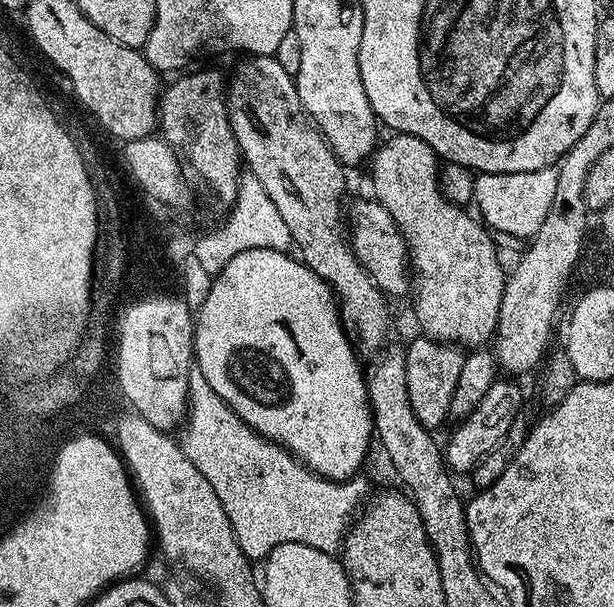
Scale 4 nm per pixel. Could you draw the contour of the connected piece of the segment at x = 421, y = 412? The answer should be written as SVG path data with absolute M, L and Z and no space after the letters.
M418 336L405 346L405 388L409 388L409 405L413 407L413 416L423 427L432 432L449 418L449 403L453 400L453 392L457 388L457 380L461 376L461 364L465 354L460 347L449 342L435 342L426 336Z

